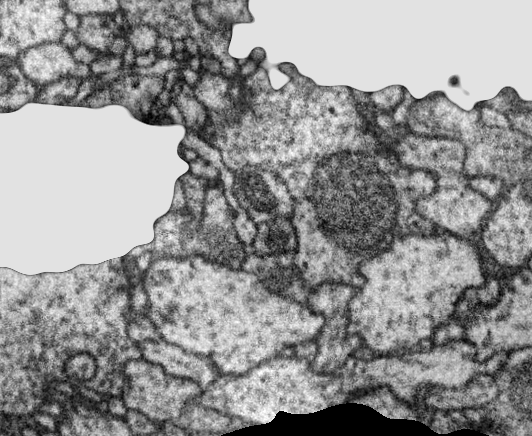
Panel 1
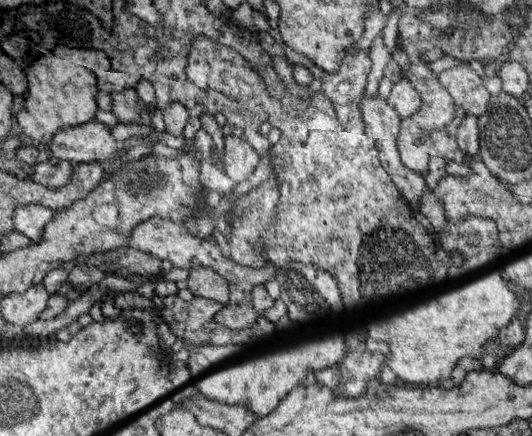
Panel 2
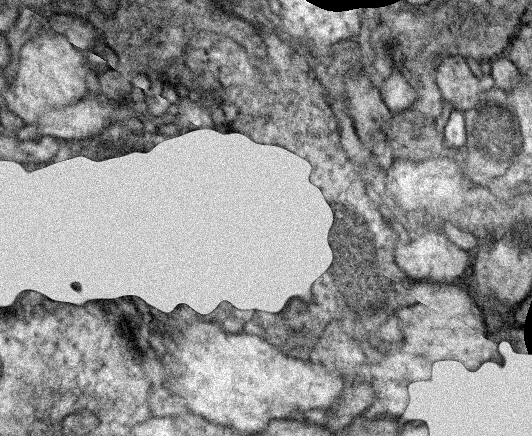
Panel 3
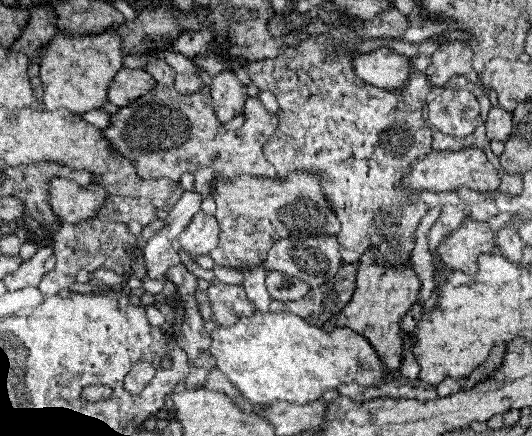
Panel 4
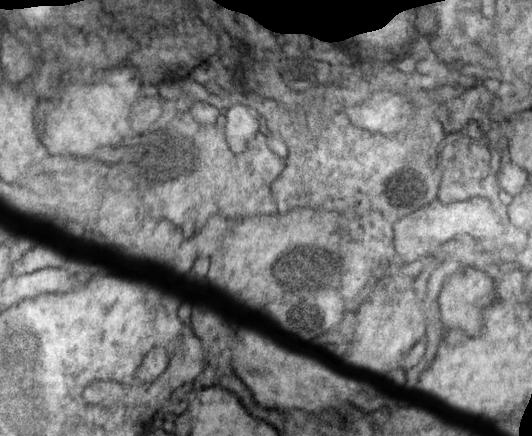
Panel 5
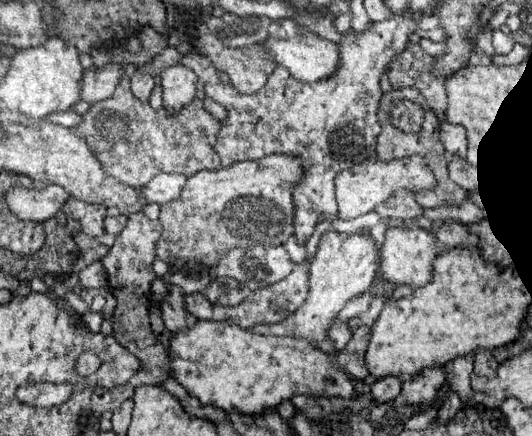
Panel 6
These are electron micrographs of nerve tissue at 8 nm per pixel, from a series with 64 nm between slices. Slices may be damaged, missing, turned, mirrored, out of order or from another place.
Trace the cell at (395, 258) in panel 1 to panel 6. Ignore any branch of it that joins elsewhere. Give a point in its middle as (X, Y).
(472, 304)

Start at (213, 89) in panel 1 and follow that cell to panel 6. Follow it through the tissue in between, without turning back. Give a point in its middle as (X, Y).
(180, 83)

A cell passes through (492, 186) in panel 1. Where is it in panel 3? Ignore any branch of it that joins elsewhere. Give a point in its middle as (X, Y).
(466, 241)

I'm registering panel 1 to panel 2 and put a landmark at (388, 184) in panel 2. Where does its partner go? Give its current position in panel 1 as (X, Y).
(357, 115)

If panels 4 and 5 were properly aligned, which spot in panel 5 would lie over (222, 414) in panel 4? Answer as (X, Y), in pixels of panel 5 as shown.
(228, 416)

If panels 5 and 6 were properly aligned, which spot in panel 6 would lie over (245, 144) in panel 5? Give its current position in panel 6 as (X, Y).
(181, 112)

